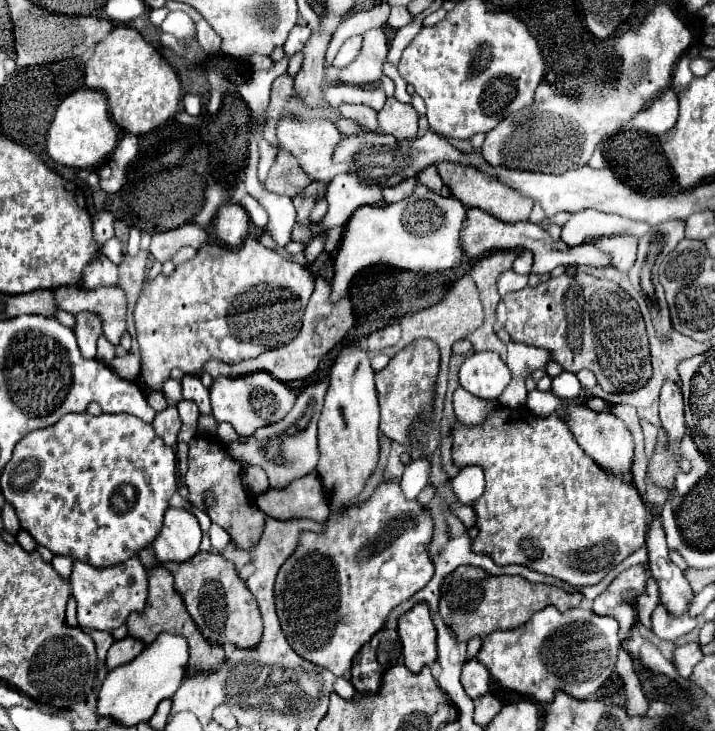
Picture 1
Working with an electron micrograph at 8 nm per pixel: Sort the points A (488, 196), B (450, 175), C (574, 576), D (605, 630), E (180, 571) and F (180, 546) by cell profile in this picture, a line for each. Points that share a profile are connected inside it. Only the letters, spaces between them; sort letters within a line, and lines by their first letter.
A B
C
D
E
F

